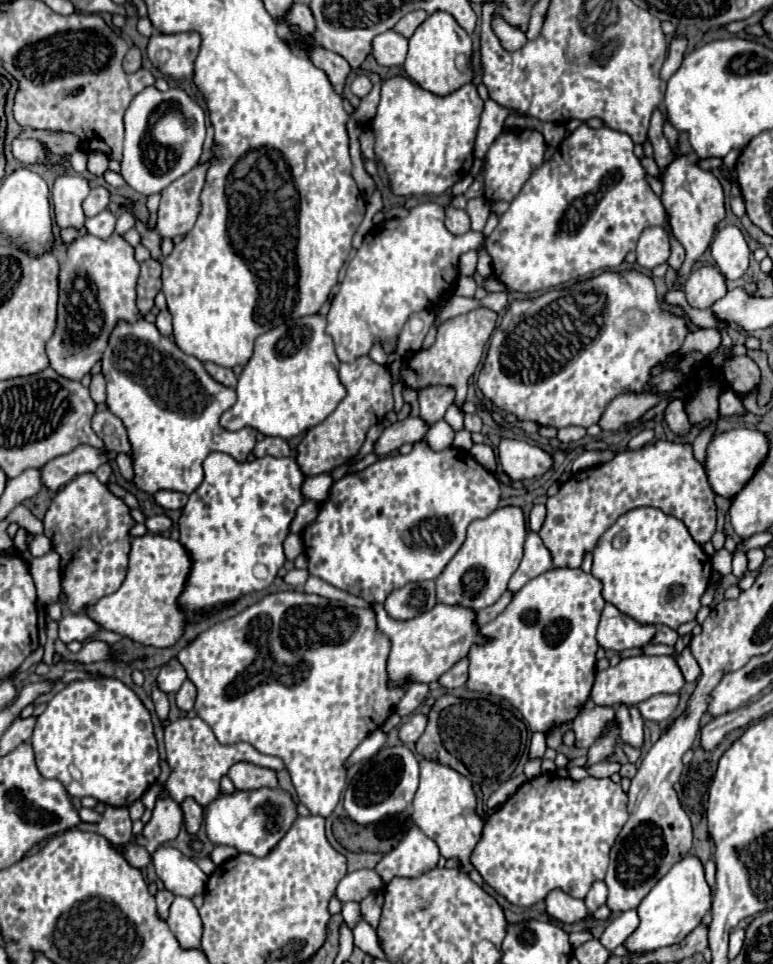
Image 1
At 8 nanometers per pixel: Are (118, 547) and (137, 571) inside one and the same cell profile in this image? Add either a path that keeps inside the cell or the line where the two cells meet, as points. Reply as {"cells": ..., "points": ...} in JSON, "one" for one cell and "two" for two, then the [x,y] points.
{"cells":"two","points":[[94,605],[102,597],[116,593],[122,586],[122,583],[124,583],[125,574],[128,574],[129,550],[132,548],[133,538]]}

